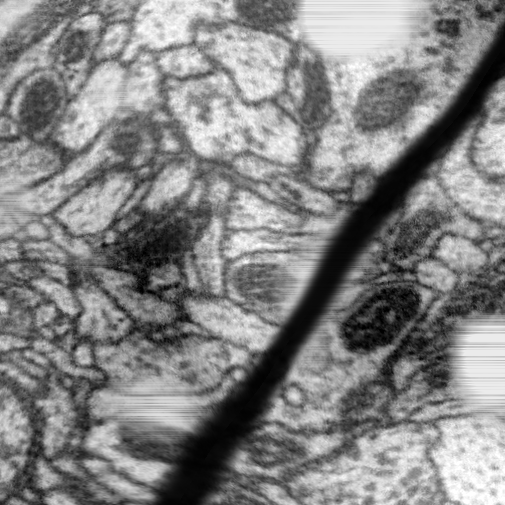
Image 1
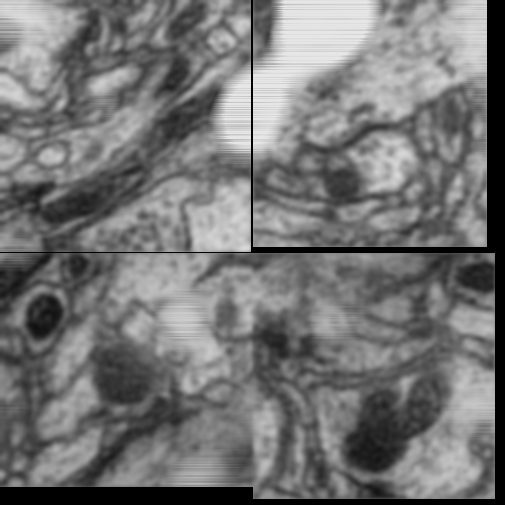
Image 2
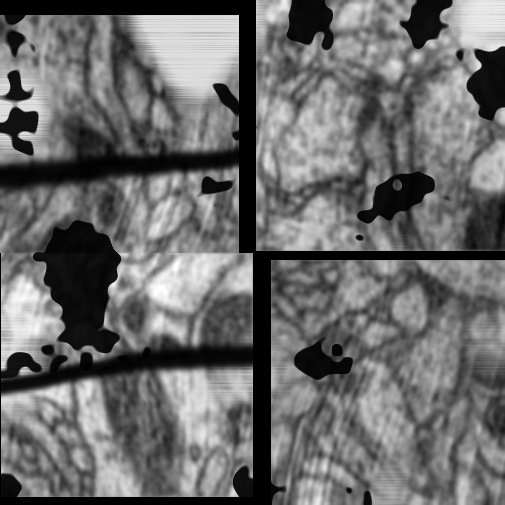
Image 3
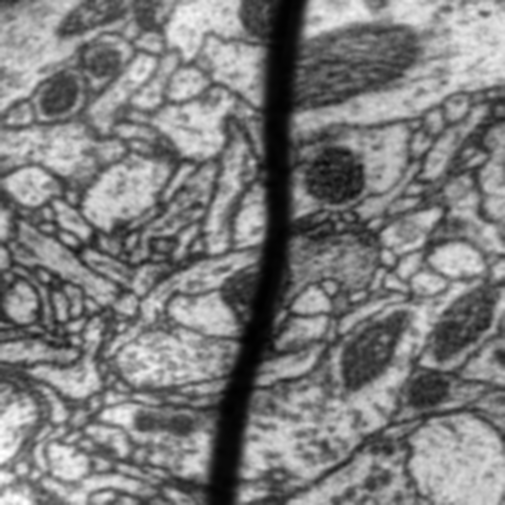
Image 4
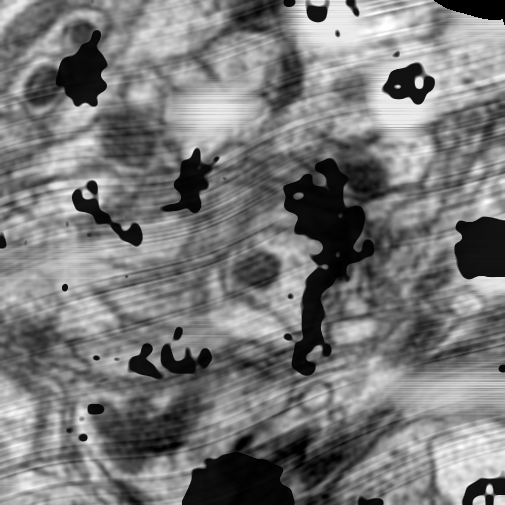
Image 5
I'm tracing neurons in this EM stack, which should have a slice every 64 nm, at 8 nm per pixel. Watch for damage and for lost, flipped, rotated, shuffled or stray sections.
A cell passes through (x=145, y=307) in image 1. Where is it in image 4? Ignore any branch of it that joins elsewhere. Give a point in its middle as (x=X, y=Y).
(x=38, y=249)

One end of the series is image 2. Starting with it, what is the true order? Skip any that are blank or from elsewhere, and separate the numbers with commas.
2, 5, 1, 4, 3

